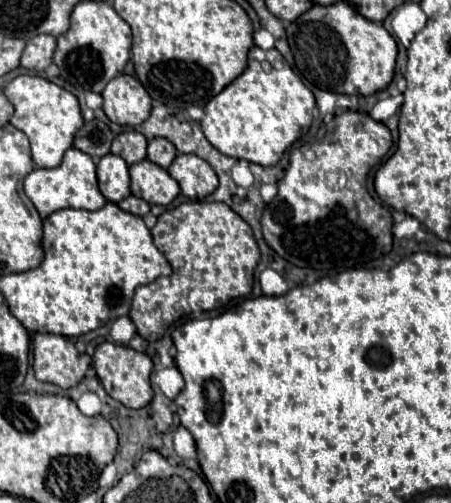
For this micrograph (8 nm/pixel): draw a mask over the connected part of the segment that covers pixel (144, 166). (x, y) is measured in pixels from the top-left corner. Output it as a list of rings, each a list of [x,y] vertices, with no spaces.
[[[144,159],[130,167],[130,191],[150,205],[168,205],[180,193],[180,187],[166,169]]]

